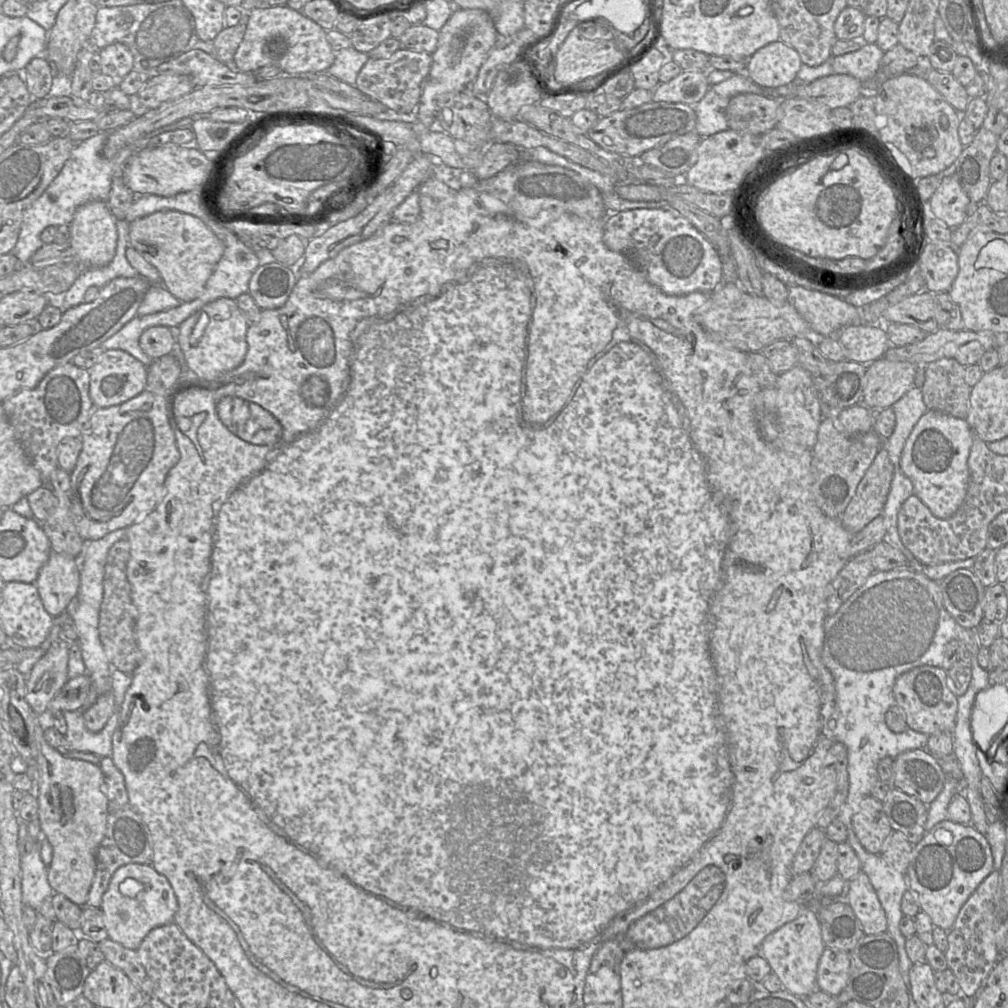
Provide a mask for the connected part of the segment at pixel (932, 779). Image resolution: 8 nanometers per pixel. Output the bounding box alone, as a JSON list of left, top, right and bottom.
[891,749,947,805]

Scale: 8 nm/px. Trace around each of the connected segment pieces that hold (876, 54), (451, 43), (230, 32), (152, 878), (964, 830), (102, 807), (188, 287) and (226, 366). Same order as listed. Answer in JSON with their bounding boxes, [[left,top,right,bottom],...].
[[832,43,884,82],[417,9,497,128],[212,12,249,70],[100,863,177,950],[905,819,993,931],[34,726,108,906],[129,211,224,302],[175,297,248,383]]

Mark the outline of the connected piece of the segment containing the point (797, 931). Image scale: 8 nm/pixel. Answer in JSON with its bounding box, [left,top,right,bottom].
[761,906,824,997]

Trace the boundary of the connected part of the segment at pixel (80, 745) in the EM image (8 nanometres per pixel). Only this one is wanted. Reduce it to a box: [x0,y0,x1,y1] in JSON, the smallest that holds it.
[64,711,119,757]

